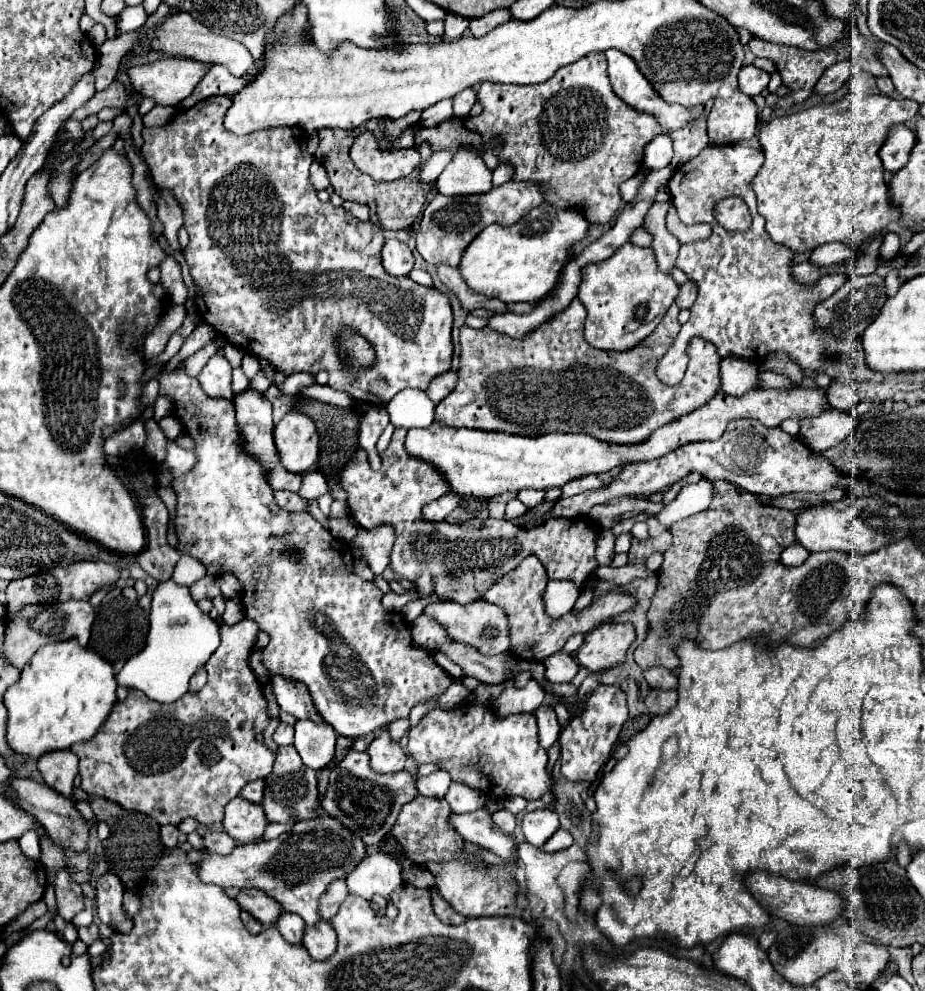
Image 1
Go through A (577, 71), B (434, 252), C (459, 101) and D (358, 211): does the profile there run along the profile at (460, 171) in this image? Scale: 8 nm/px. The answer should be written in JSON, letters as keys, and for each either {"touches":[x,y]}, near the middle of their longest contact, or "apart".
{"A":{"touches":[469,148]},"B":{"touches":[464,195]},"C":"apart","D":"apart"}

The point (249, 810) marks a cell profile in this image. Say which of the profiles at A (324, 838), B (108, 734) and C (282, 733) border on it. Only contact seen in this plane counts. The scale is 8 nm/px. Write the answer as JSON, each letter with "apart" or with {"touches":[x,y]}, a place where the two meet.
{"A":{"touches":[249,842]},"B":{"touches":[227,804]},"C":"apart"}

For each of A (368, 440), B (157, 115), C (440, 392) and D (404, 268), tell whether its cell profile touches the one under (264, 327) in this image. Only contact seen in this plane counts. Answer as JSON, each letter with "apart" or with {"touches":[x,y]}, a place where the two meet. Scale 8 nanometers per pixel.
{"A":{"touches":[376,405]},"B":{"touches":[162,125]},"C":{"touches":[435,377]},"D":{"touches":[384,268]}}

